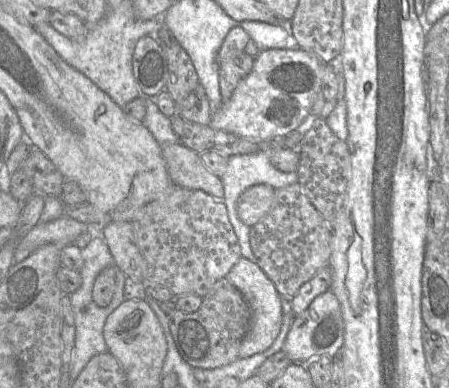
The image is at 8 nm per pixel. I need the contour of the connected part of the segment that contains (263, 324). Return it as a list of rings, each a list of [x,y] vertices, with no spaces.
[[[240,257],[225,277],[240,291],[252,311],[250,329],[241,343],[239,358],[247,358],[264,352],[273,344],[282,325],[280,294],[259,265],[244,257]]]

